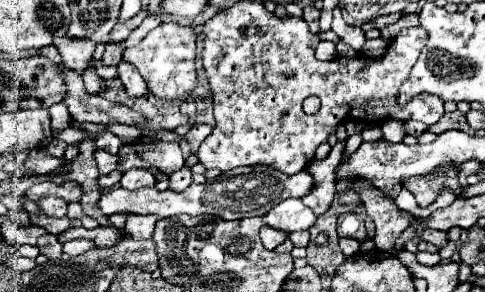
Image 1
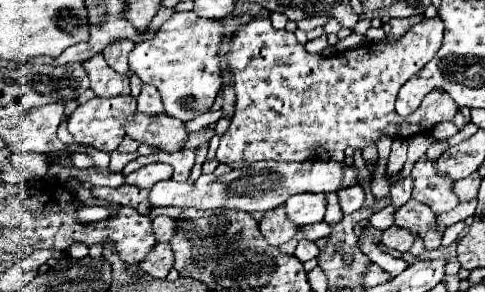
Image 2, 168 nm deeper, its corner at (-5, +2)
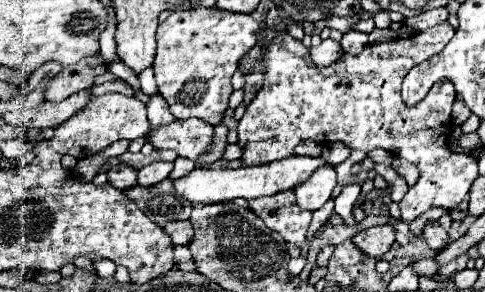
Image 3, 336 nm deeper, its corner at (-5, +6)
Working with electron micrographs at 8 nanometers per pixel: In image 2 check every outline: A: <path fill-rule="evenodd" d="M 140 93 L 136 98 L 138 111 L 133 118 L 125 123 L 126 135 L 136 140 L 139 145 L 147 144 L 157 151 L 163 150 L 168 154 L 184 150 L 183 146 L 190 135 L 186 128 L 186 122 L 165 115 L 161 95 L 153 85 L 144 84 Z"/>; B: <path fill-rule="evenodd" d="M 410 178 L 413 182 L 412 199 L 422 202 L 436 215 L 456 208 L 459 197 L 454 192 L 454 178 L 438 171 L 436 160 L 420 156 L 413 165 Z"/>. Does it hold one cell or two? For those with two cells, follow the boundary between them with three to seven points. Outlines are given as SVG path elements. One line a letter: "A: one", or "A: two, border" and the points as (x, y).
A: two, border (137, 111), (148, 115), (163, 113)
B: one

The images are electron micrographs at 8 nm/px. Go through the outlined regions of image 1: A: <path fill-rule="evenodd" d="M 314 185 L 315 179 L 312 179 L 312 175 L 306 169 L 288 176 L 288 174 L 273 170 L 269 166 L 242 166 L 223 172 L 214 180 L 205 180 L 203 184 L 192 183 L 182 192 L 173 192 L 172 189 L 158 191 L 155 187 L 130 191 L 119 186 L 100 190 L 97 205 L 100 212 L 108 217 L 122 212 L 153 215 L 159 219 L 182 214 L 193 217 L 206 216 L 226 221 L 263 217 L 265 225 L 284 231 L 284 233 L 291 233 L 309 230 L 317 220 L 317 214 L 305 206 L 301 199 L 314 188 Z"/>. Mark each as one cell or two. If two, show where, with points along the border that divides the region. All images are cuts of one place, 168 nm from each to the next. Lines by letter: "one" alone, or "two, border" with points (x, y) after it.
A: two, border (300, 199), (298, 197), (287, 197), (273, 206), (263, 217)

